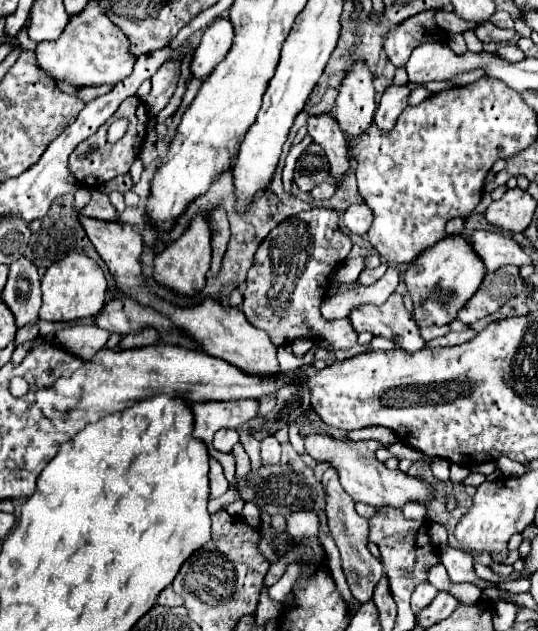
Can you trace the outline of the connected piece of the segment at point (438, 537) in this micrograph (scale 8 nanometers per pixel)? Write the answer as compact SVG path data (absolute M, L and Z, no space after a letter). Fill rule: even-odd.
M432 522L430 526L430 536L432 536L432 542L436 548L444 548L448 544L448 530L444 524L440 522Z

